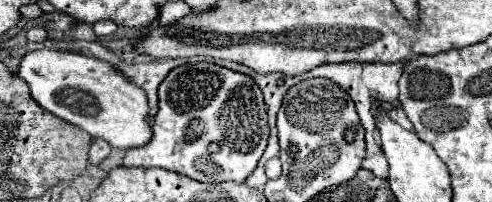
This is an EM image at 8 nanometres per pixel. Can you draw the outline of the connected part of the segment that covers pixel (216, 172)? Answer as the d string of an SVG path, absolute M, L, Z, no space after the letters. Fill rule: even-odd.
M190 62L164 78L158 98L152 138L146 146L128 150L124 166L156 166L212 184L244 182L254 172L268 142L268 122L262 92L250 76L212 62Z

